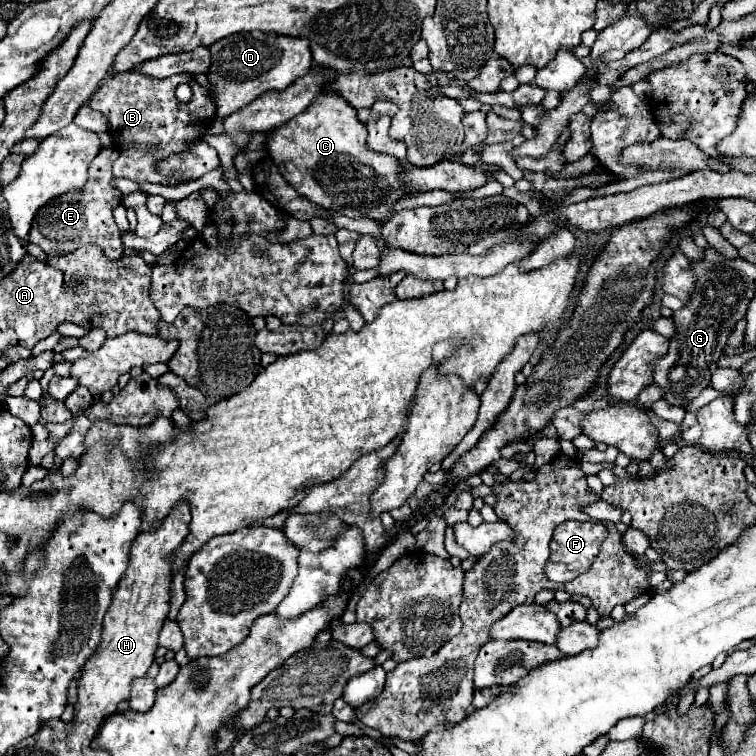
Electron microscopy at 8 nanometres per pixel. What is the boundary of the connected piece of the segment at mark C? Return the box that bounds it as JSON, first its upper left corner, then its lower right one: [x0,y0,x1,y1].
[267,74,401,222]

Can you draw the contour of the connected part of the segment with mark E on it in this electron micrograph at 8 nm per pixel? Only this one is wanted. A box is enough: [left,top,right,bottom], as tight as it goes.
[29,146,123,258]

